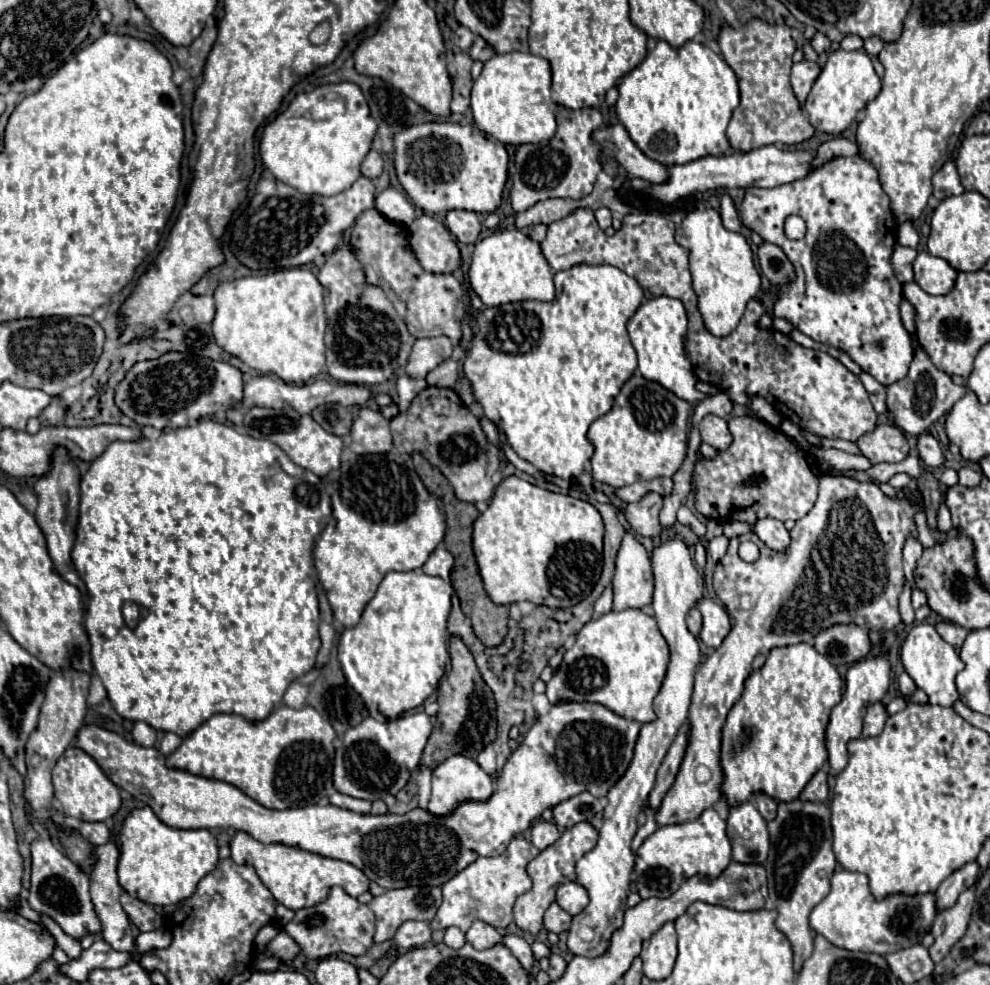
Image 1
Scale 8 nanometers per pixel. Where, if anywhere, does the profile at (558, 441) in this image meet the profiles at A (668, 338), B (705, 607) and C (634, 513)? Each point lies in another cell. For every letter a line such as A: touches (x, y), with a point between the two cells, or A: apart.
A: touches (628, 335)
B: apart
C: apart

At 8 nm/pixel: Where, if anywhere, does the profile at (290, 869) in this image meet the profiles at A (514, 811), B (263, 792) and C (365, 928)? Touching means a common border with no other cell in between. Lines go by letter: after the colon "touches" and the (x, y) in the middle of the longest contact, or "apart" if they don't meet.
A: touches (305, 849)
B: apart
C: touches (326, 897)

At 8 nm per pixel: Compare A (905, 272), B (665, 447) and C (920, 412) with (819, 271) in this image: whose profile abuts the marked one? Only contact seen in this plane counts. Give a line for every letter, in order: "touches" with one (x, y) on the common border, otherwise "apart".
A: touches (892, 265)
B: apart
C: touches (906, 373)

